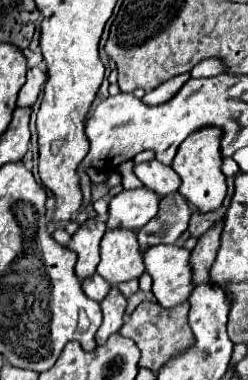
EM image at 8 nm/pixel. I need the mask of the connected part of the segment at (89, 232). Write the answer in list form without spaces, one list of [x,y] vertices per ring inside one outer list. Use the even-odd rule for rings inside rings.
[[[89,218],[79,226],[79,230],[71,236],[67,248],[75,250],[79,260],[75,266],[75,274],[83,280],[95,274],[95,268],[99,264],[99,242],[105,234],[105,222],[101,218]]]

